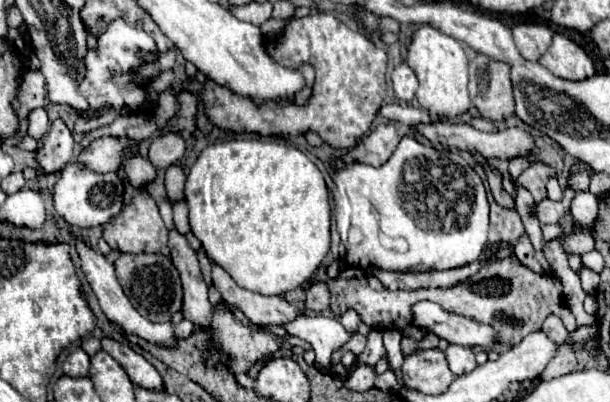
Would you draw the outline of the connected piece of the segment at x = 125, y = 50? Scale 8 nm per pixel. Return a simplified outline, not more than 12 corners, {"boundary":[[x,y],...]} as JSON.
{"boundary":[[115,20],[89,50],[79,92],[91,108],[141,106],[149,82],[131,82],[155,50],[139,28]]}

